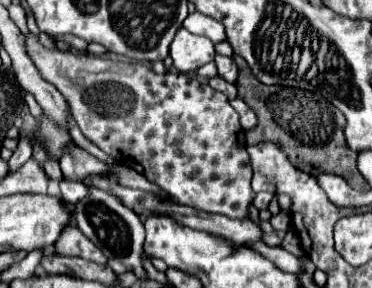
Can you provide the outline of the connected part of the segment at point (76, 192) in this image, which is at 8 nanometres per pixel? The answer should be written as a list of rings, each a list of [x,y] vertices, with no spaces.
[[[62,179],[62,183],[60,183],[60,197],[62,197],[62,201],[66,205],[76,205],[84,195],[86,195],[84,183],[68,183],[66,179]]]

